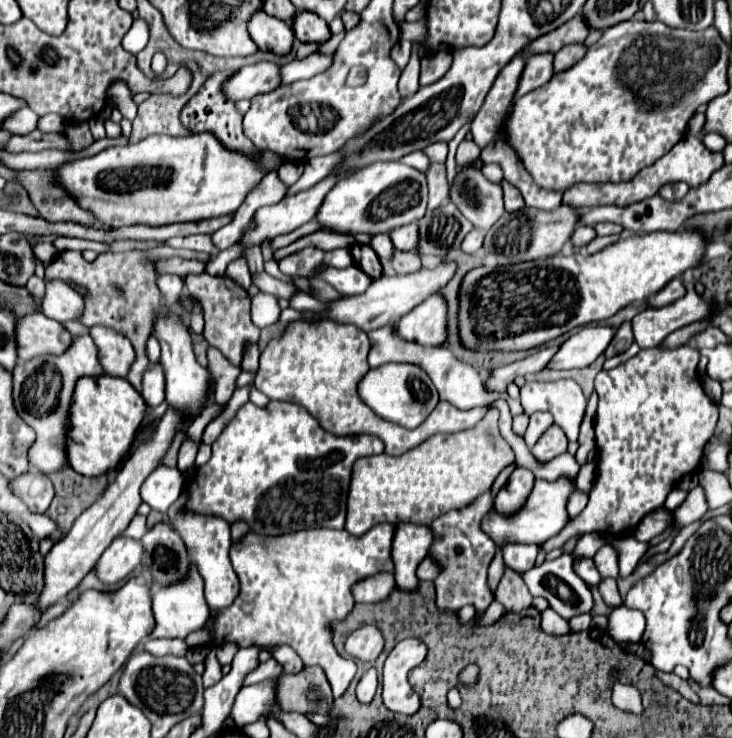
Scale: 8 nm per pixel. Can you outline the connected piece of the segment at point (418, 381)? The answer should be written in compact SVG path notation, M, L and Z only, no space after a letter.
M384 364L368 370L368 374L358 382L358 396L370 410L374 410L374 414L402 428L420 426L438 404L438 390L434 390L430 376L414 364Z

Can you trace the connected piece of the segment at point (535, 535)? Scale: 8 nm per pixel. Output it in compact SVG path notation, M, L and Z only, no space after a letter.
M562 476L556 482L548 482L548 480L536 480L534 490L528 498L528 502L524 504L524 508L514 516L514 518L502 518L498 512L486 514L482 520L482 530L486 534L490 534L490 538L496 544L506 544L506 542L528 542L528 544L542 544L544 540L556 536L570 520L568 512L566 512L566 504L570 494L576 490L574 480Z

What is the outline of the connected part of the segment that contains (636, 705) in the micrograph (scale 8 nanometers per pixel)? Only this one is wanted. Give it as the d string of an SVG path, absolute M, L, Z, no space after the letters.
M616 684L616 686L614 686L614 694L612 694L612 702L614 702L616 706L620 706L622 710L630 710L630 712L634 712L634 714L642 714L640 696L638 696L636 688L632 688L632 686Z

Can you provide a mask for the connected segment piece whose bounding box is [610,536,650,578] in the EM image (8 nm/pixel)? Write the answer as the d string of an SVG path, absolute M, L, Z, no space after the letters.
M628 536L628 538L612 538L610 544L616 548L618 552L618 564L620 564L620 576L626 578L632 574L632 570L636 568L638 560L648 552L650 544L646 542L638 542L636 538Z

